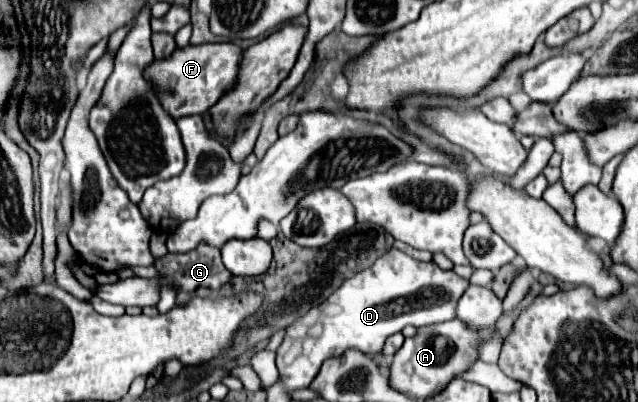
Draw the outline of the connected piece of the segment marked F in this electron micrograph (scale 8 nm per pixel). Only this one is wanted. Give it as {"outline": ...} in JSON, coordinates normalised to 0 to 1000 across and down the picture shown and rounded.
{"outline":[[[370,109],[292,114],[273,129],[266,149],[241,149],[235,169],[229,169],[229,199],[251,219],[248,239],[254,239],[254,259],[260,259],[260,274],[276,294],[295,284],[317,284],[370,214],[379,134],[382,119]]]}

